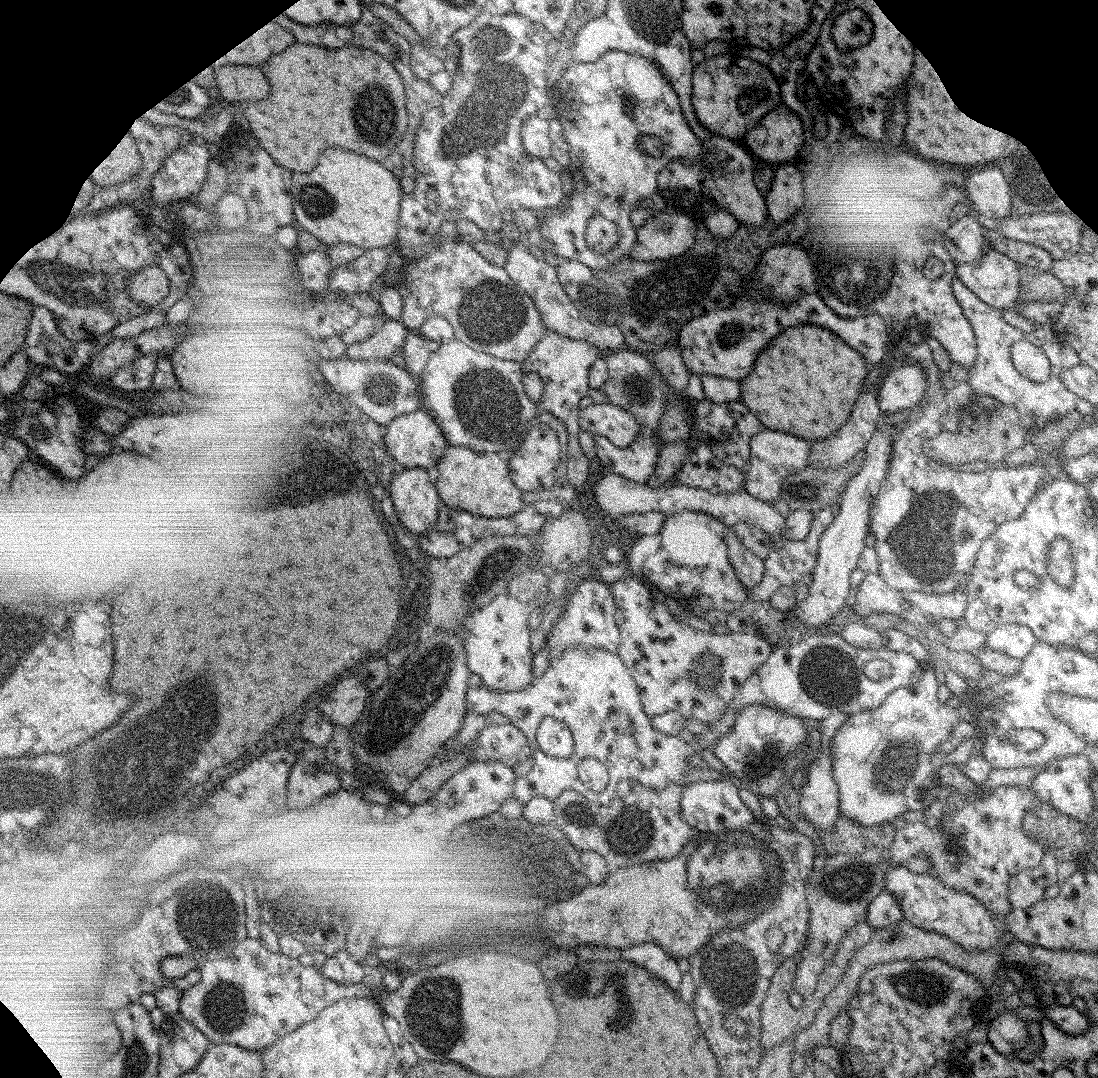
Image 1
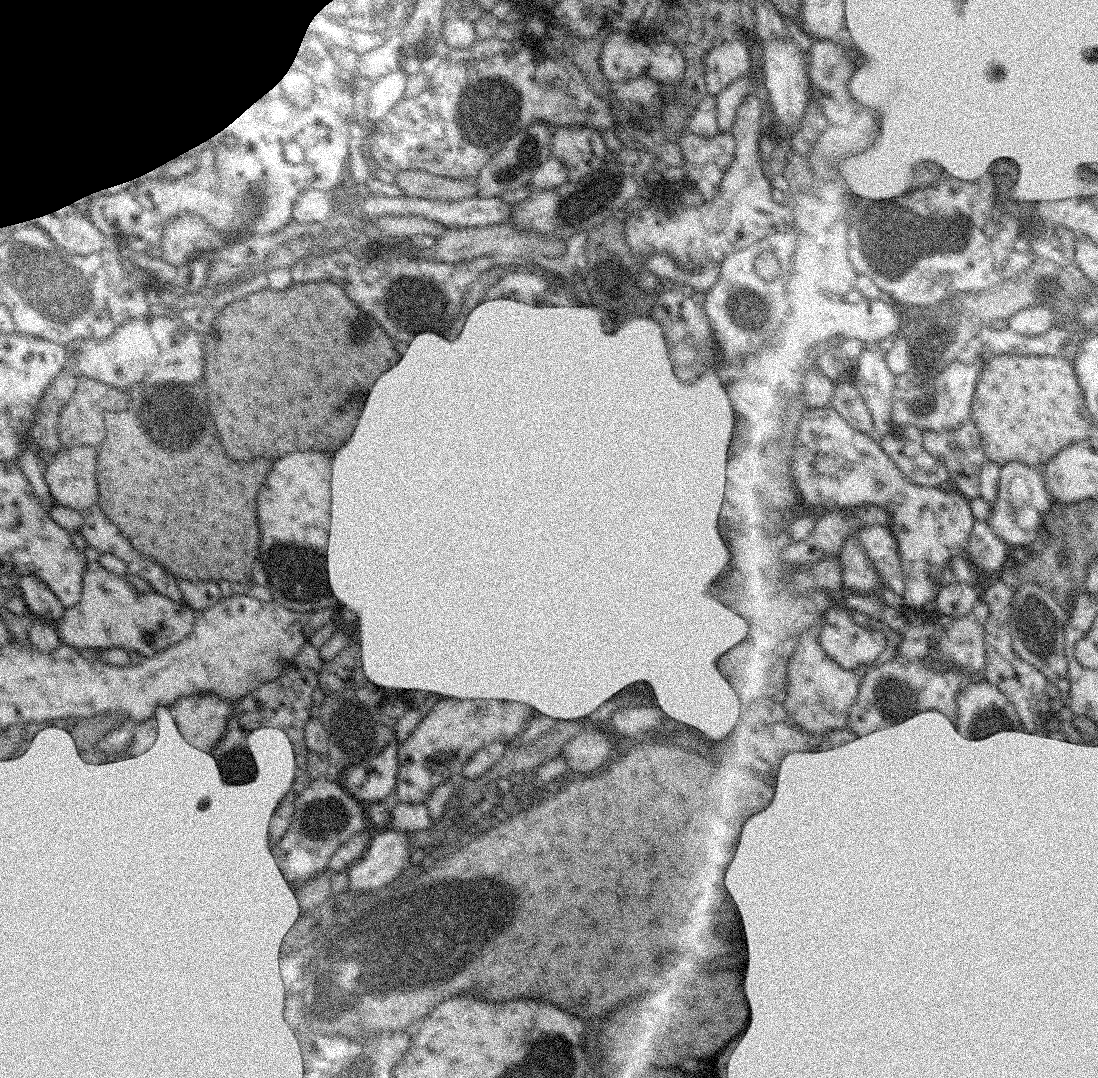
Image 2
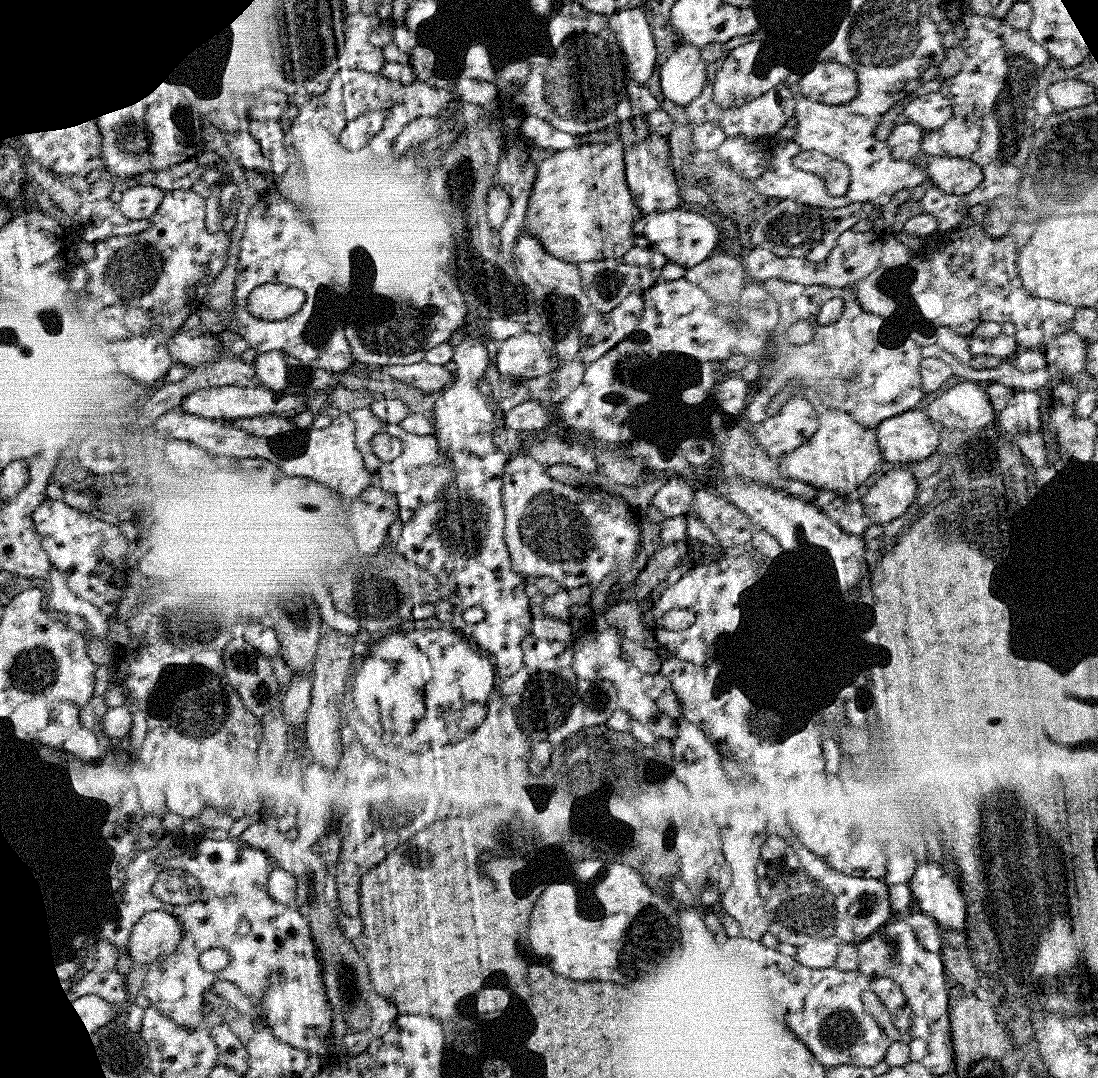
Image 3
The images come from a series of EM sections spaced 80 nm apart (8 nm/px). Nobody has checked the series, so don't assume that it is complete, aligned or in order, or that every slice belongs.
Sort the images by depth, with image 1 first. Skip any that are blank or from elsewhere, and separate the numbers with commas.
1, 2, 3

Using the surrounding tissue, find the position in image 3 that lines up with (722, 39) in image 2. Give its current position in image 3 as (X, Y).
(156, 458)

